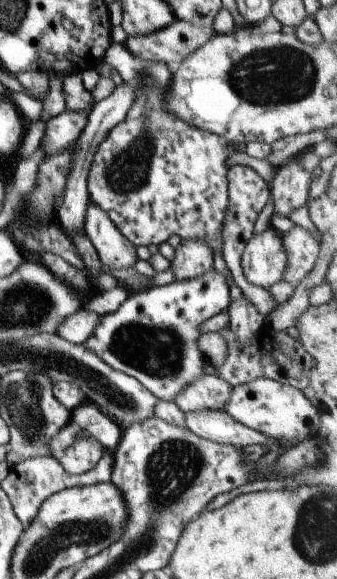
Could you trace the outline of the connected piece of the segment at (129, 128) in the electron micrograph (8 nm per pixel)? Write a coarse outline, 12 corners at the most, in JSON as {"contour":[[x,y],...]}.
{"contour":[[112,42],[135,101],[88,171],[135,247],[223,251],[228,142],[165,111],[174,72]]}

